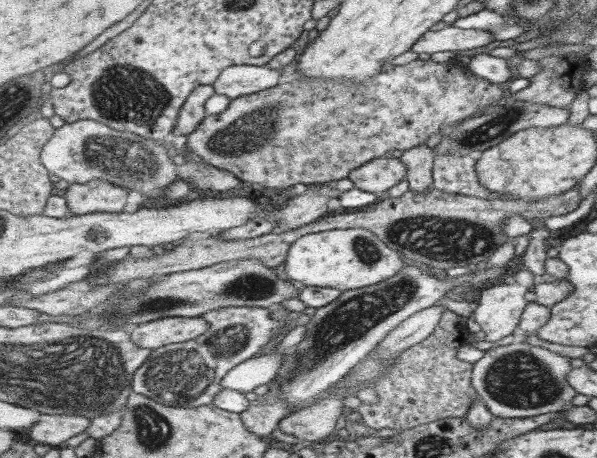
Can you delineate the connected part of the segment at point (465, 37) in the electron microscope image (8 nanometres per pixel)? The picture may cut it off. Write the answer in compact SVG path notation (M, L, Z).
M453 25L441 31L428 31L414 46L412 52L416 54L434 54L438 52L458 52L474 50L487 46L495 41L486 31L476 29L459 29Z

